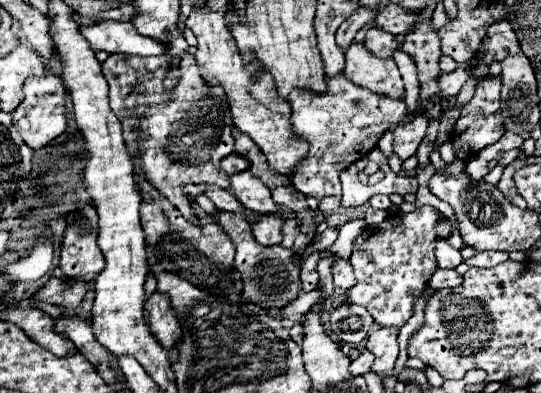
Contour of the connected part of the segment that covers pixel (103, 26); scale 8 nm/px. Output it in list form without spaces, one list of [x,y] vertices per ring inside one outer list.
[[[101,21],[97,25],[81,25],[79,29],[83,37],[89,41],[93,51],[125,53],[125,55],[141,55],[141,57],[169,53],[169,43],[139,35],[133,23]]]

